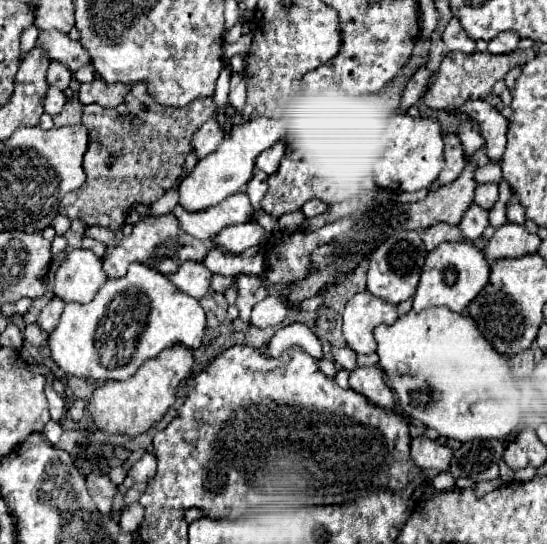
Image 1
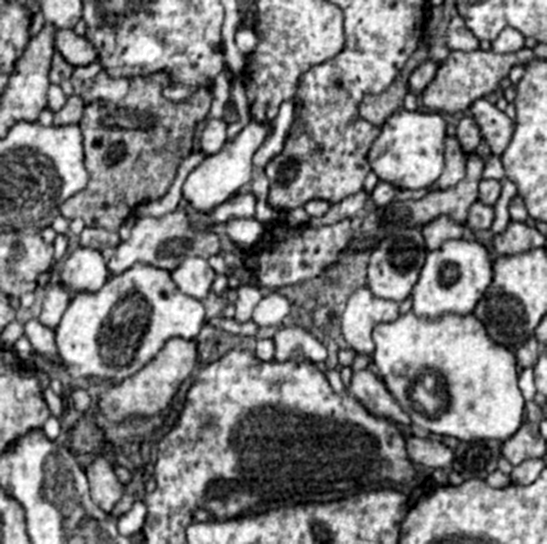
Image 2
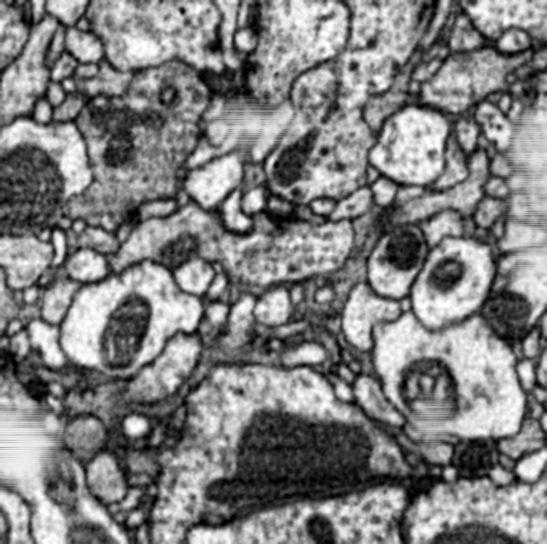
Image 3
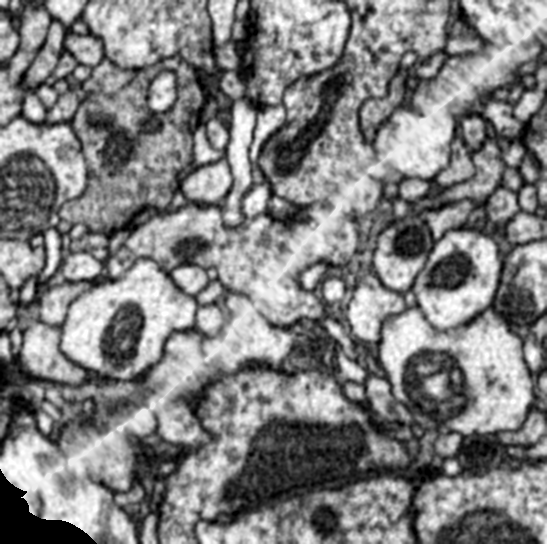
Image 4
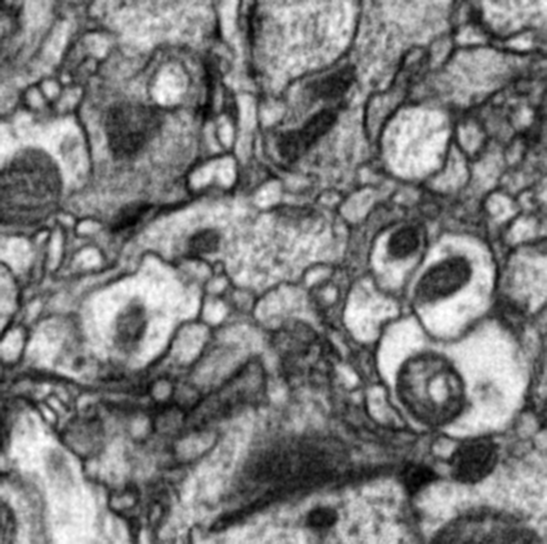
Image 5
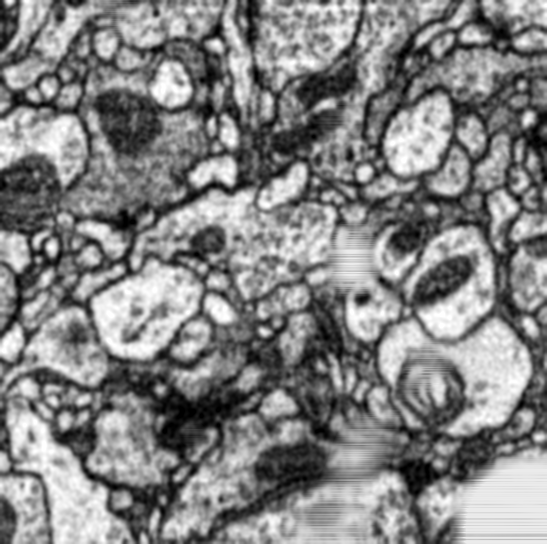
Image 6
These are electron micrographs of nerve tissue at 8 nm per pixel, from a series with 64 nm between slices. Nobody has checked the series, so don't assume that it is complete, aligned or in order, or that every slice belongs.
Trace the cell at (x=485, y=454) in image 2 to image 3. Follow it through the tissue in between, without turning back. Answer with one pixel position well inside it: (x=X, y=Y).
(x=474, y=459)

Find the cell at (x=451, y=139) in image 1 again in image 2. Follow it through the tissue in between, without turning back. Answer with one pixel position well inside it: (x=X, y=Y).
(x=455, y=159)

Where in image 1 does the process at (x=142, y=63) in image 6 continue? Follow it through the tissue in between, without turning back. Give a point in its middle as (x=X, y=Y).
(x=98, y=93)

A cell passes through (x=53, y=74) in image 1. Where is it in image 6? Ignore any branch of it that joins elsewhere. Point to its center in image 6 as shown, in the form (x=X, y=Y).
(x=83, y=47)

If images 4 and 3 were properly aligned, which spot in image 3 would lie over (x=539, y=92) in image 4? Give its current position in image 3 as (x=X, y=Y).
(x=534, y=97)

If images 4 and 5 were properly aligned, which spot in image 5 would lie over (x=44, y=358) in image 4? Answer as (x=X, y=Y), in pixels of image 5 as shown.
(x=49, y=353)

